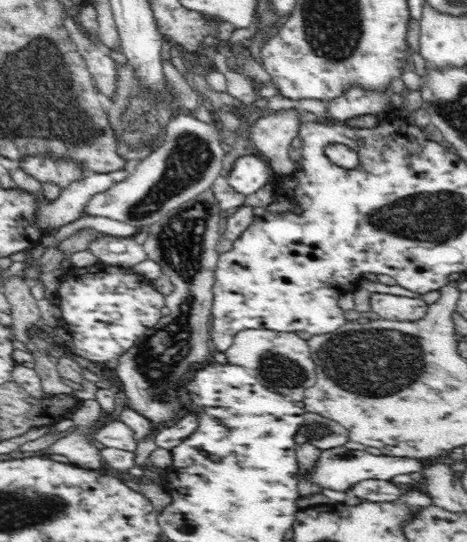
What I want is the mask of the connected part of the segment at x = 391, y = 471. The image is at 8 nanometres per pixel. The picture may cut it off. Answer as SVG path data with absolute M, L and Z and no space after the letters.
M342 446L322 451L317 466L310 473L307 473L307 478L309 478L309 482L322 487L322 489L331 488L348 493L348 490L358 482L371 479L390 481L400 474L412 476L414 473L421 473L426 466L425 462L414 458L374 456L362 450L348 450Z

